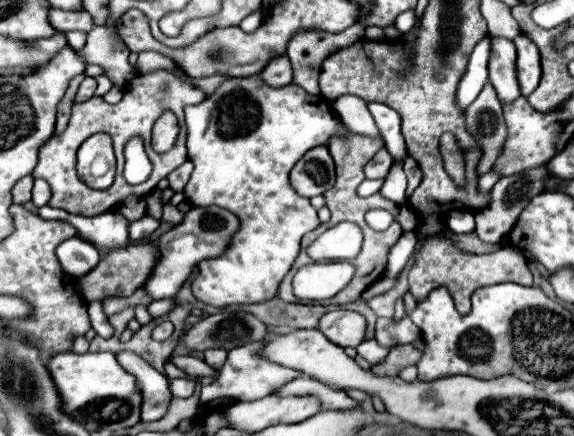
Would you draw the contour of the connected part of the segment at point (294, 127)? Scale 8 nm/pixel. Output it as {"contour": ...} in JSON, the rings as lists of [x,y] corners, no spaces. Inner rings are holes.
{"contour":[[[258,75],[226,79],[210,97],[198,105],[186,107],[184,113],[188,127],[188,157],[194,163],[192,177],[184,189],[188,203],[196,207],[218,205],[236,213],[242,221],[242,227],[234,235],[226,253],[198,265],[198,277],[192,283],[192,291],[196,299],[214,307],[268,301],[276,297],[284,275],[294,265],[302,237],[320,225],[310,199],[300,197],[294,191],[288,175],[306,151],[316,145],[328,145],[332,137],[346,137],[348,129],[336,111],[332,113],[332,107],[324,97],[310,95],[298,85],[276,89],[260,81]]]}

